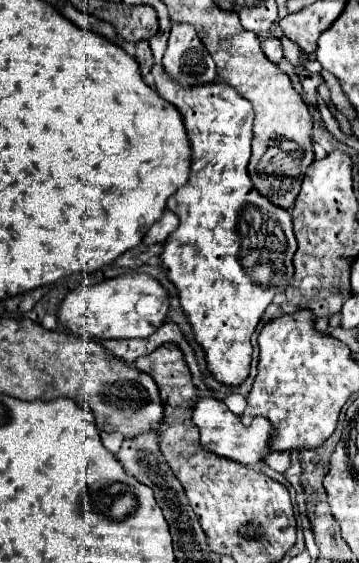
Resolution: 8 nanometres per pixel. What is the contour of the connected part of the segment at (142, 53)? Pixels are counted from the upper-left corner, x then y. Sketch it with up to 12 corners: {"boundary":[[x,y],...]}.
{"boundary":[[148,41],[136,43],[134,59],[146,77],[154,65]]}

